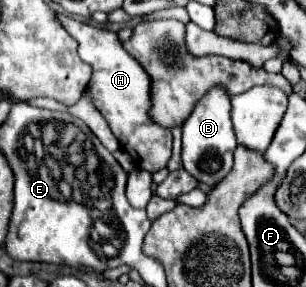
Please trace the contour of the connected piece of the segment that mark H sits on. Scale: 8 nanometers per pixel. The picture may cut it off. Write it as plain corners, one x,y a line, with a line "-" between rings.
59,16
59,20
65,26
65,30
69,30
69,34
79,42
79,48
77,48
79,58
93,68
91,82
87,84
91,102
99,110
99,114
107,120
111,132
121,142
121,148
131,154
133,164
137,168
143,168
147,172
157,172
165,168
171,158
173,136
169,128
157,126
157,122
153,122
149,116
149,108
151,108
149,74
123,48
123,42
119,40
117,32
101,26
93,26
93,24
83,24
69,16

